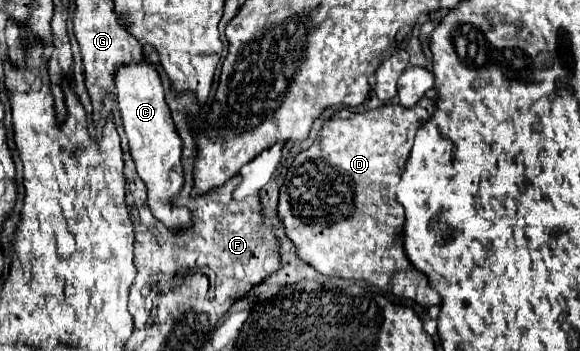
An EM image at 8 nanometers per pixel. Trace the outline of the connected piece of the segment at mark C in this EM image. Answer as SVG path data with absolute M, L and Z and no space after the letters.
M146 61L130 67L120 67L116 75L116 95L136 171L148 189L148 205L152 215L162 221L170 231L186 231L188 227L192 227L192 213L190 209L172 203L172 199L184 187L182 139L172 123L156 69Z

